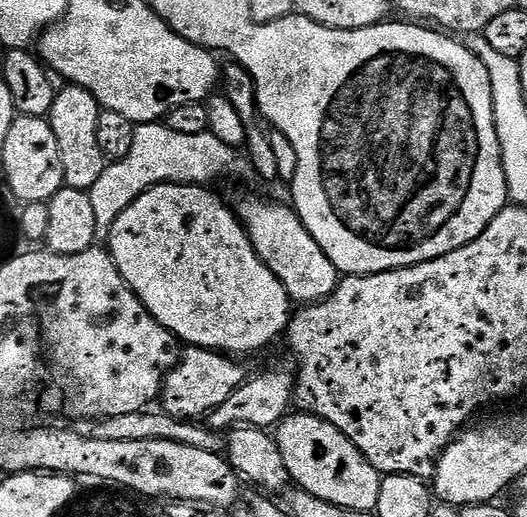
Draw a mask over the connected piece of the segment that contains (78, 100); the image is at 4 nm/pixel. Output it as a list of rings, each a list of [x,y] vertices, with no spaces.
[[[65,84],[50,107],[47,120],[58,139],[58,155],[62,155],[62,175],[64,184],[70,189],[89,190],[98,183],[105,167],[102,151],[98,151],[98,115],[102,112],[100,104],[86,91],[77,85]]]

